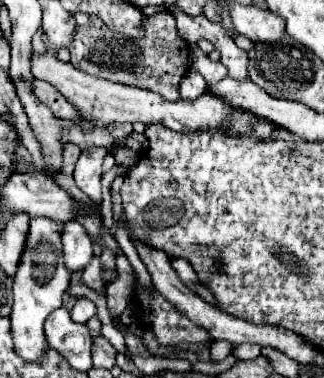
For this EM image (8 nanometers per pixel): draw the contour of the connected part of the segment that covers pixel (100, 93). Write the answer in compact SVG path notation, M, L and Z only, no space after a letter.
M47 48L43 54L31 52L31 74L39 80L53 84L77 108L83 120L89 120L99 128L107 128L113 122L163 124L165 128L171 128L175 132L195 132L195 128L223 128L225 132L249 134L255 136L257 140L267 140L267 136L273 132L273 124L263 116L251 116L251 112L239 112L235 108L229 108L227 102L217 100L209 92L199 96L195 102L189 100L169 102L155 92L89 76L77 70L73 64L61 62L53 48Z

